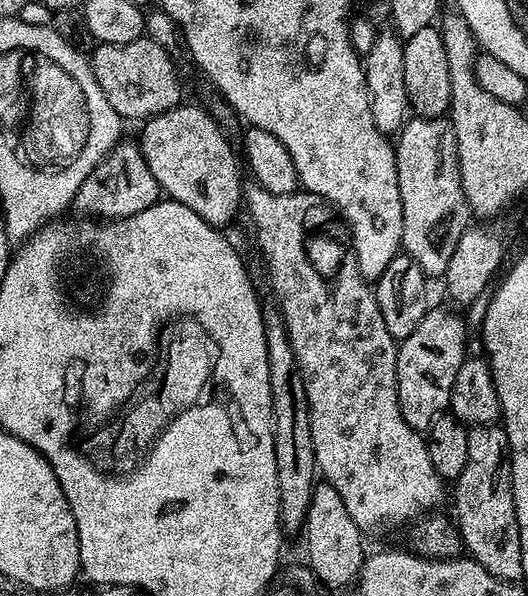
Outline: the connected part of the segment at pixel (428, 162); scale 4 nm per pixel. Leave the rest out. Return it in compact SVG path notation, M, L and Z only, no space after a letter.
M413 115L394 140L398 166L398 190L402 194L403 255L420 267L425 277L443 277L458 246L458 238L473 219L462 190L458 142L451 119Z

